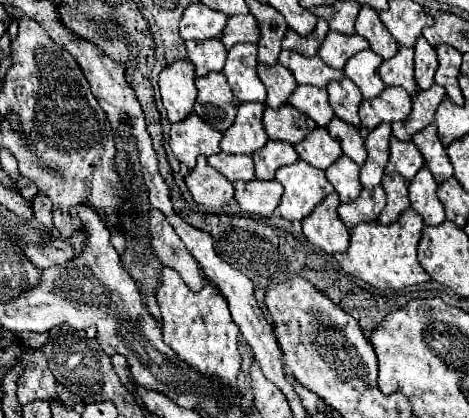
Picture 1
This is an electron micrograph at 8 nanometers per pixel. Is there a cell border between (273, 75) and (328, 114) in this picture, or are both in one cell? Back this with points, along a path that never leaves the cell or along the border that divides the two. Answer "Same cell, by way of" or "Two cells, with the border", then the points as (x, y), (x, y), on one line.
Two cells, with the border (288, 103), (290, 96), (294, 93), (294, 90), (297, 90), (297, 87), (299, 85)

